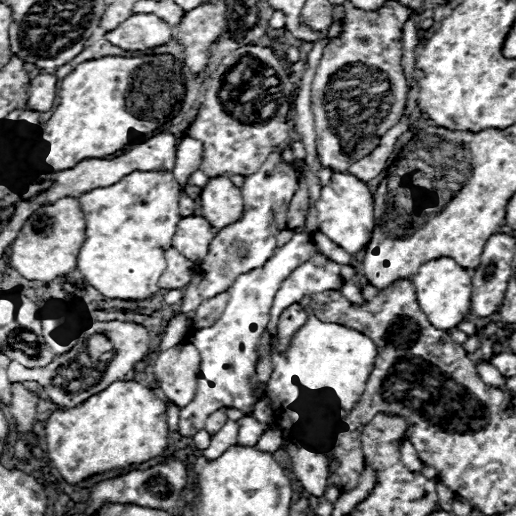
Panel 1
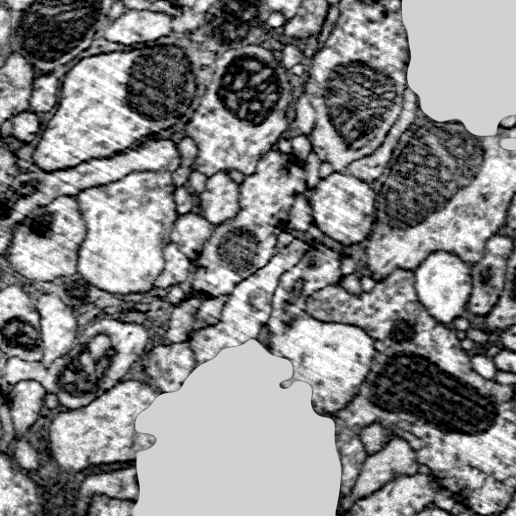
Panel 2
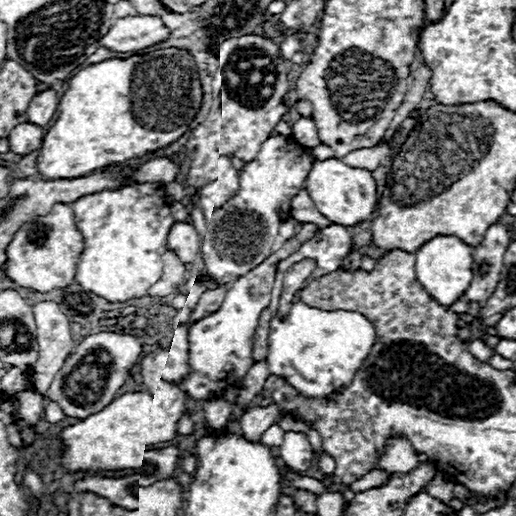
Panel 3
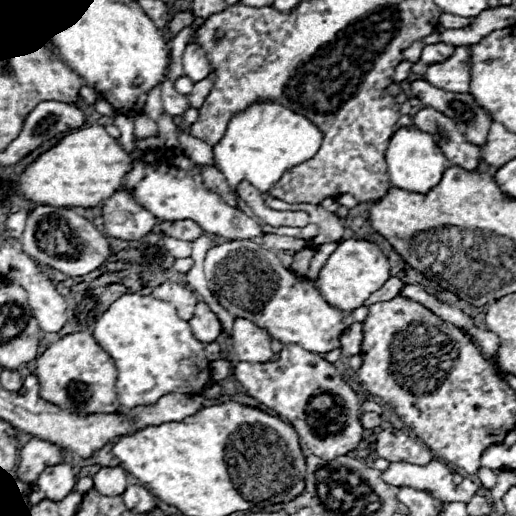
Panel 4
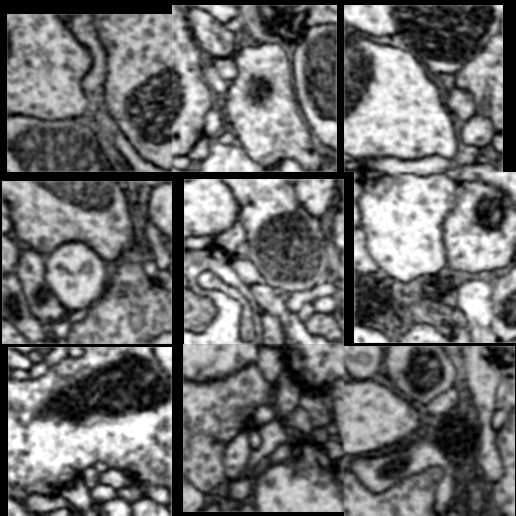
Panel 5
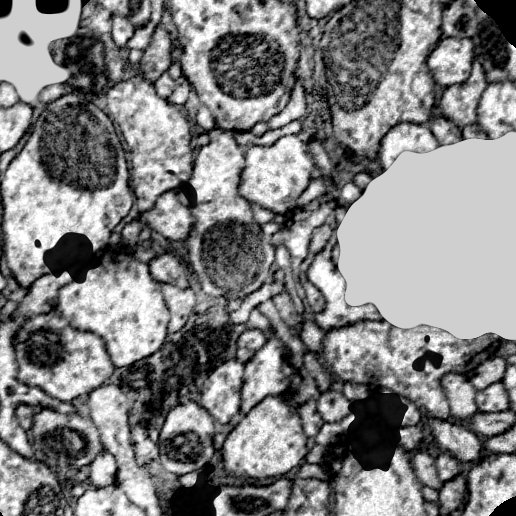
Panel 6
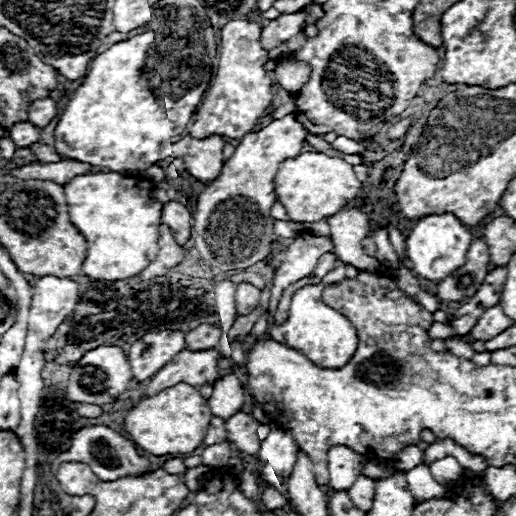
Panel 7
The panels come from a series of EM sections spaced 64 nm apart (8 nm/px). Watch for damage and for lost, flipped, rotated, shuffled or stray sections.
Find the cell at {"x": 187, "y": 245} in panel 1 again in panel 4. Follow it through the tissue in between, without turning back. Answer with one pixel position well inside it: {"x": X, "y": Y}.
{"x": 206, "y": 325}

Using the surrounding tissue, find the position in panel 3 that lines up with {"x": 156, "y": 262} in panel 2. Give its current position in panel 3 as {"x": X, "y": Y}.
{"x": 155, "y": 274}

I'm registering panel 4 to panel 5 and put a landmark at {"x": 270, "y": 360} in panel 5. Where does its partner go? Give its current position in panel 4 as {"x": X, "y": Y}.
{"x": 205, "y": 164}

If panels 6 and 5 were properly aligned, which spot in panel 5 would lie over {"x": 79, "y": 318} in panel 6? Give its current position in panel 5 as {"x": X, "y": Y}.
{"x": 447, "y": 202}

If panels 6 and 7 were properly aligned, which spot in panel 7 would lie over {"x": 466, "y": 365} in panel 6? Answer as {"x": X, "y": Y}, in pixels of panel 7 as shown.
{"x": 364, "y": 455}

